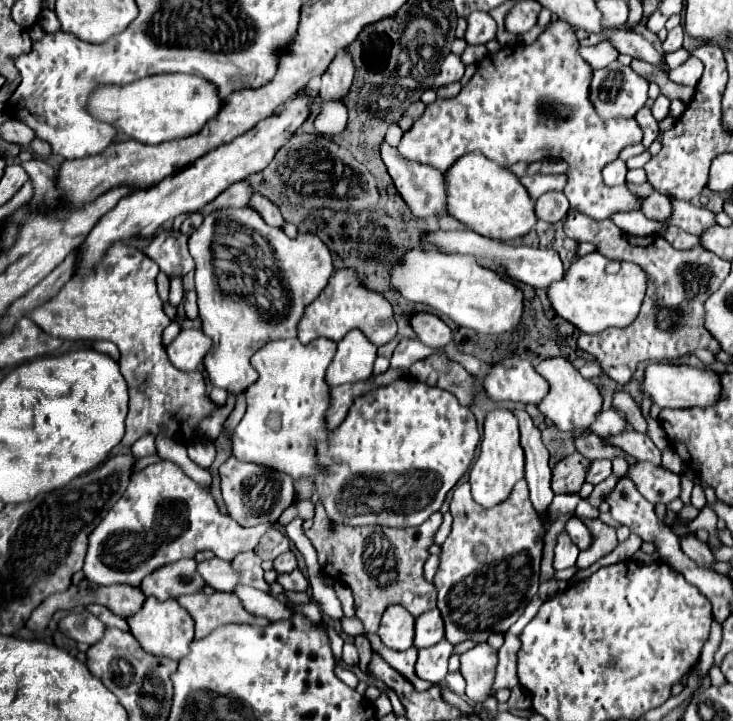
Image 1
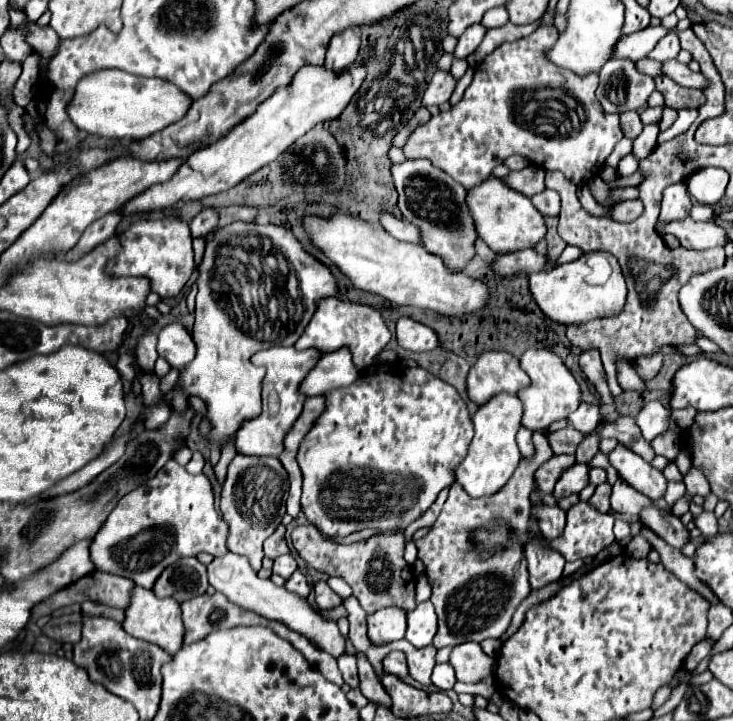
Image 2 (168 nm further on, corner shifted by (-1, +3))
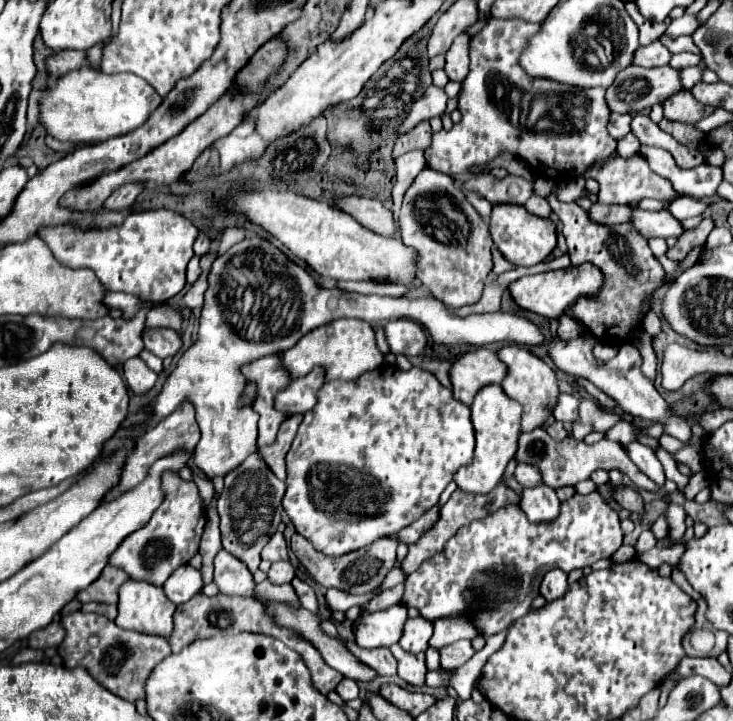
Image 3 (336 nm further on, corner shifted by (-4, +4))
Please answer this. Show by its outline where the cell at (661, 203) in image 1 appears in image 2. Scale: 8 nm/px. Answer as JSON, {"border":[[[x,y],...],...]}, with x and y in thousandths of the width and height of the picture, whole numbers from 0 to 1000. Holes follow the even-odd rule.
{"border":[[[855,277],[855,280],[847,280],[847,283],[836,286],[834,302],[842,305],[842,308],[864,308],[877,297],[877,288],[880,286],[877,286],[874,277]]]}

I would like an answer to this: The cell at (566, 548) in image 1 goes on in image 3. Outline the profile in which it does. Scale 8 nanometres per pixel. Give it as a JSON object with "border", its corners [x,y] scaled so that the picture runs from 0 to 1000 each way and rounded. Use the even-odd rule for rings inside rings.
{"border":[[[739,670],[734,675],[715,678],[715,684],[709,687],[709,703],[726,725],[739,725],[761,714],[764,695],[759,689],[759,681]]]}

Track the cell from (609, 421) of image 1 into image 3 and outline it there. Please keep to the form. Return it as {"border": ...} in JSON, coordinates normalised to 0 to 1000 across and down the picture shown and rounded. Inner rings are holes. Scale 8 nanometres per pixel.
{"border":[[[764,548],[756,567],[753,567],[753,578],[759,584],[783,584],[789,581],[789,553],[783,548]]]}

